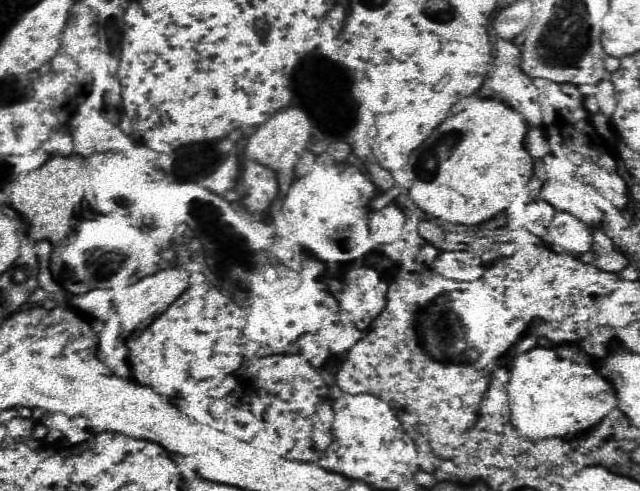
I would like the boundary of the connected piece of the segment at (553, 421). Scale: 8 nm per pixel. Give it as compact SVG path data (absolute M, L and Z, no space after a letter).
M537 346L529 352L519 354L515 358L515 368L511 370L509 376L507 392L511 400L511 426L523 438L529 440L547 440L547 438L571 440L579 432L585 432L591 426L599 424L617 406L617 396L613 386L599 374L599 370L593 366L593 360L575 346L555 346L555 348Z

